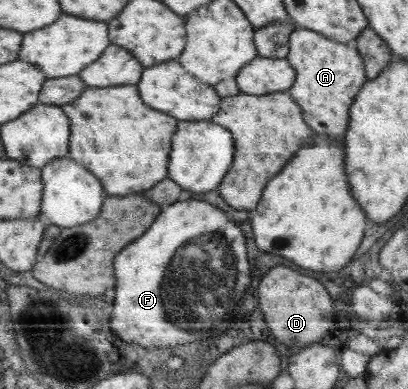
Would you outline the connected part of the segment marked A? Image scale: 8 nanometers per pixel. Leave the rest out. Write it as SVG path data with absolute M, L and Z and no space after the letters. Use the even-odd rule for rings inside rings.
M297 27L289 37L289 55L285 58L296 70L296 79L288 93L294 101L298 101L298 105L302 105L302 109L306 109L304 119L310 121L310 127L320 135L342 135L352 114L352 101L368 80L364 57L356 46L334 41L311 29Z

